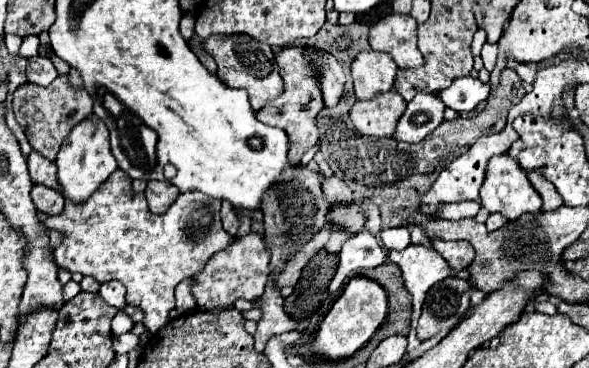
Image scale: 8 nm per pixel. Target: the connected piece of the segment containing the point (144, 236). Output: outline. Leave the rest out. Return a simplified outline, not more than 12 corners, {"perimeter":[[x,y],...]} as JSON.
{"perimeter":[[115,170],[43,224],[55,262],[123,282],[157,332],[175,286],[235,240],[185,192],[153,214]]}

